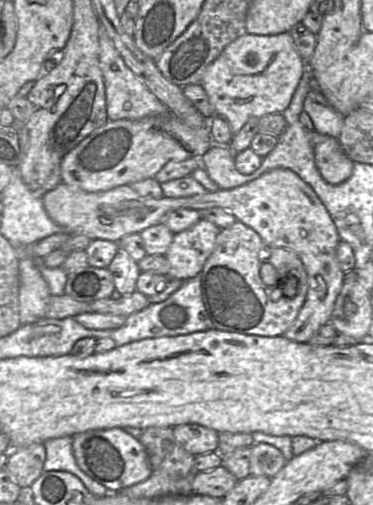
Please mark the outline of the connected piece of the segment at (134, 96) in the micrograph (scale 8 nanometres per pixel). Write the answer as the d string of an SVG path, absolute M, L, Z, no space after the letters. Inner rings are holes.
M100 24L99 29L99 62L103 73L106 95L106 111L108 120L118 119L140 120L148 116L161 115L169 112L166 106L147 88L147 86L125 64L120 53L115 48L112 40L107 35L105 28Z

